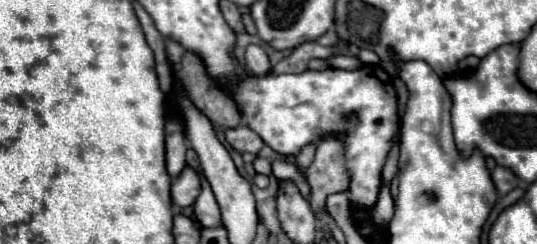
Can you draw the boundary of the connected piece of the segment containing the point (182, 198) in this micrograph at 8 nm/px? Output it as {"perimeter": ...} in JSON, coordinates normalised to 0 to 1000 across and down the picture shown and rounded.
{"perimeter":[[[346,684],[331,734],[320,742],[320,832],[328,848],[354,848],[372,791],[372,725],[361,693]]]}

